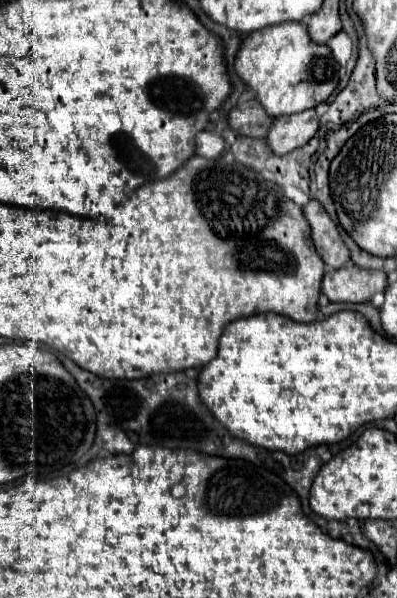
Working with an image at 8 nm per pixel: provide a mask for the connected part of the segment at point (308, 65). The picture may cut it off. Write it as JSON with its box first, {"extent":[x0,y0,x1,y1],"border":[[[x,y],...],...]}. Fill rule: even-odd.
{"extent":[235,23,339,117],"border":[[[283,23],[265,27],[243,39],[237,57],[235,73],[255,91],[255,99],[263,105],[269,117],[283,117],[313,109],[329,99],[337,87],[339,63],[333,59],[327,45],[317,45],[309,39],[303,23]]]}

